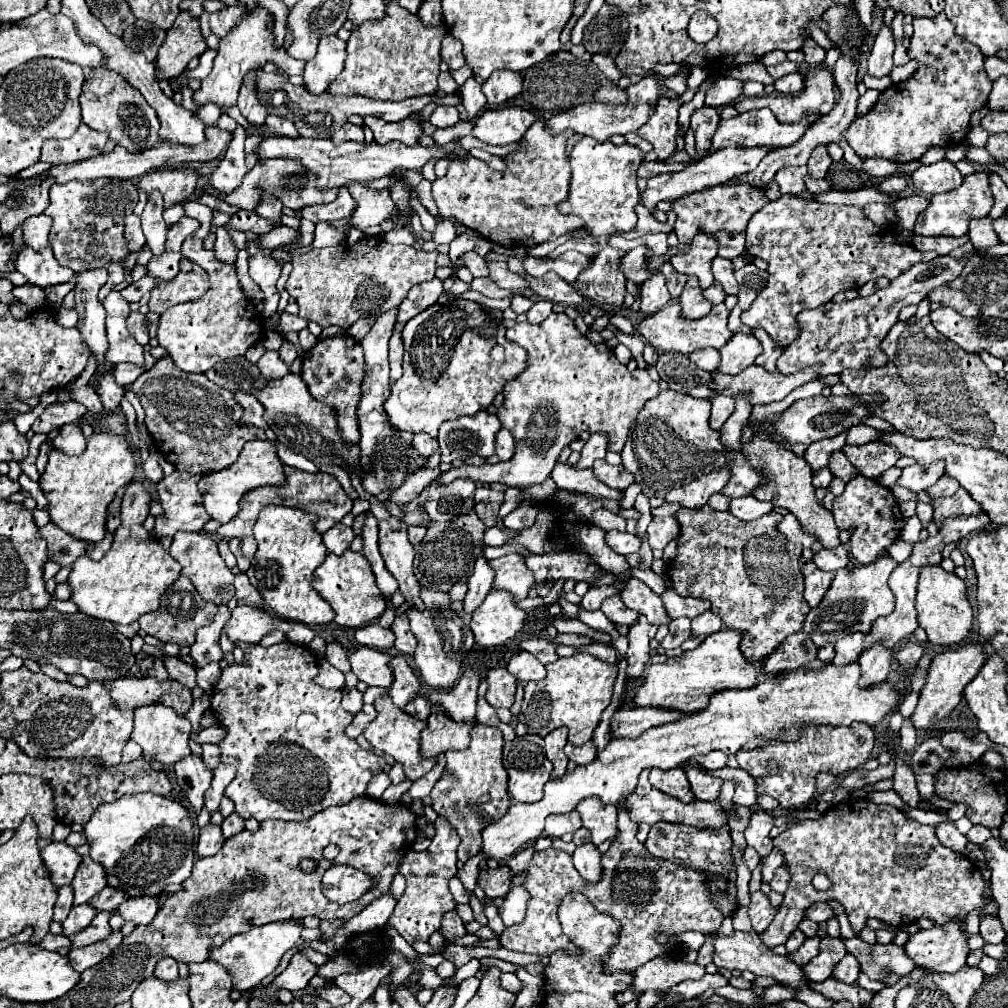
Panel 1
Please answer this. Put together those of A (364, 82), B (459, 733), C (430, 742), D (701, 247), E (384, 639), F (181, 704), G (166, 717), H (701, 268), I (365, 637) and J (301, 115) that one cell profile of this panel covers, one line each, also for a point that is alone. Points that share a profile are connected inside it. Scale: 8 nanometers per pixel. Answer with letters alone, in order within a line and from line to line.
A
B C
D H
E I
F
G
J

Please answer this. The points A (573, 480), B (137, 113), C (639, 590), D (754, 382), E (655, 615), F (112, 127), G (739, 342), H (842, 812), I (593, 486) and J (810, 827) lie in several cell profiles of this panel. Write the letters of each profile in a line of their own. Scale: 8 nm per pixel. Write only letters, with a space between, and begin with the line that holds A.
A I
B F
C E
D
G
H J

